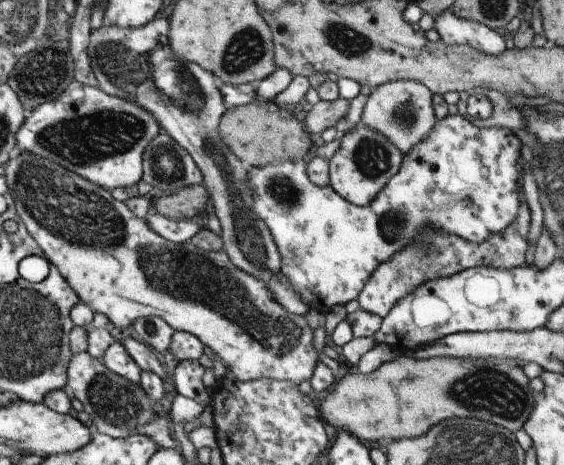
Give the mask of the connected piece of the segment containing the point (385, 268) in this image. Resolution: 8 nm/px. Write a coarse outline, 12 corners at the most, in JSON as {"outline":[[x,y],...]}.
{"outline":[[529,210],[473,244],[425,227],[377,265],[357,295],[383,319],[429,279],[524,264]]}

